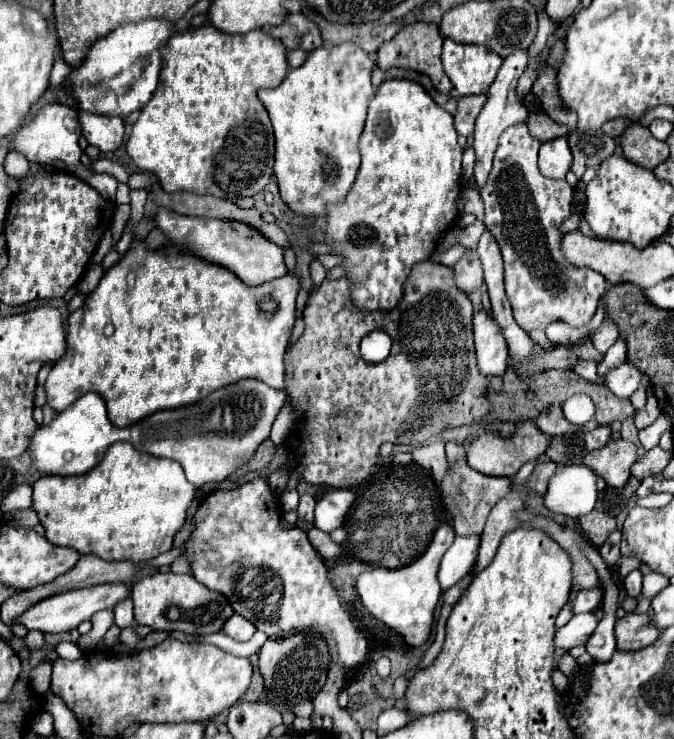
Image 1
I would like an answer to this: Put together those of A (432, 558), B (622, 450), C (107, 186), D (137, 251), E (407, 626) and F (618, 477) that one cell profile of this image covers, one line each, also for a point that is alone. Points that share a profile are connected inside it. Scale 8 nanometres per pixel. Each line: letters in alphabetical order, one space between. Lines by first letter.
A E
B F
C
D

